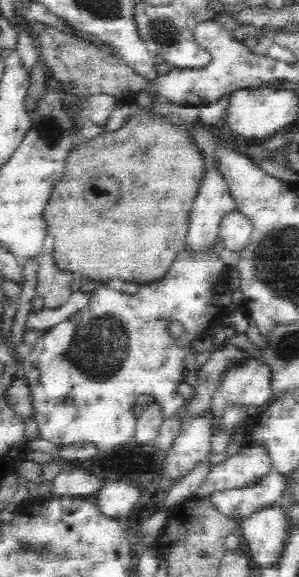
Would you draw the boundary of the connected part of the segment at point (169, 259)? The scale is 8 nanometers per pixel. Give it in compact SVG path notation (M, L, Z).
M140 109L133 115L130 115L125 125L117 129L117 131L110 132L104 129L103 133L87 140L87 142L79 145L77 149L73 149L69 153L63 177L55 183L45 211L43 211L43 220L45 220L45 225L47 226L46 237L48 239L48 246L51 248L51 256L55 260L55 266L70 274L79 273L85 279L101 283L105 283L109 279L121 279L121 281L138 283L139 286L142 286L143 284L150 284L161 279L169 271L169 267L172 266L179 252L183 252L187 225L189 225L189 213L191 213L193 199L198 194L199 185L201 185L205 172L205 162L203 162L203 157L198 151L198 147L193 144L189 128L182 122L178 122L175 118L156 115L155 113L145 112Z

